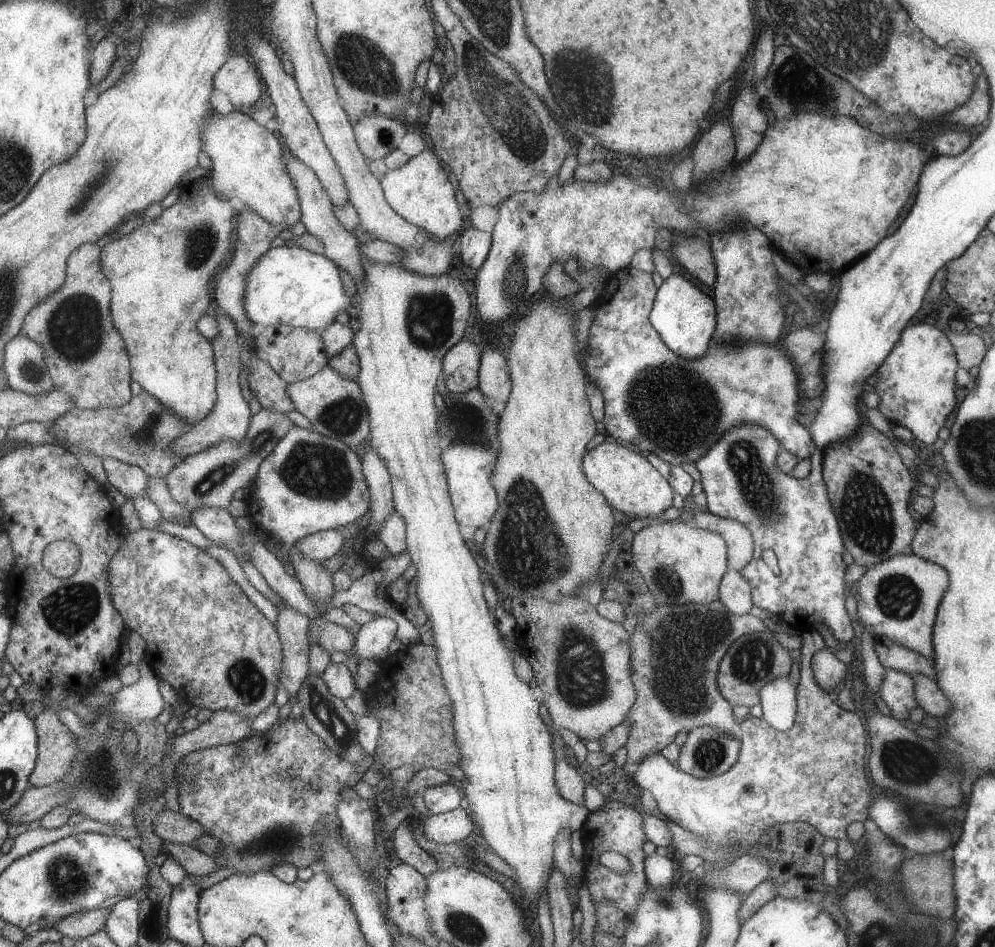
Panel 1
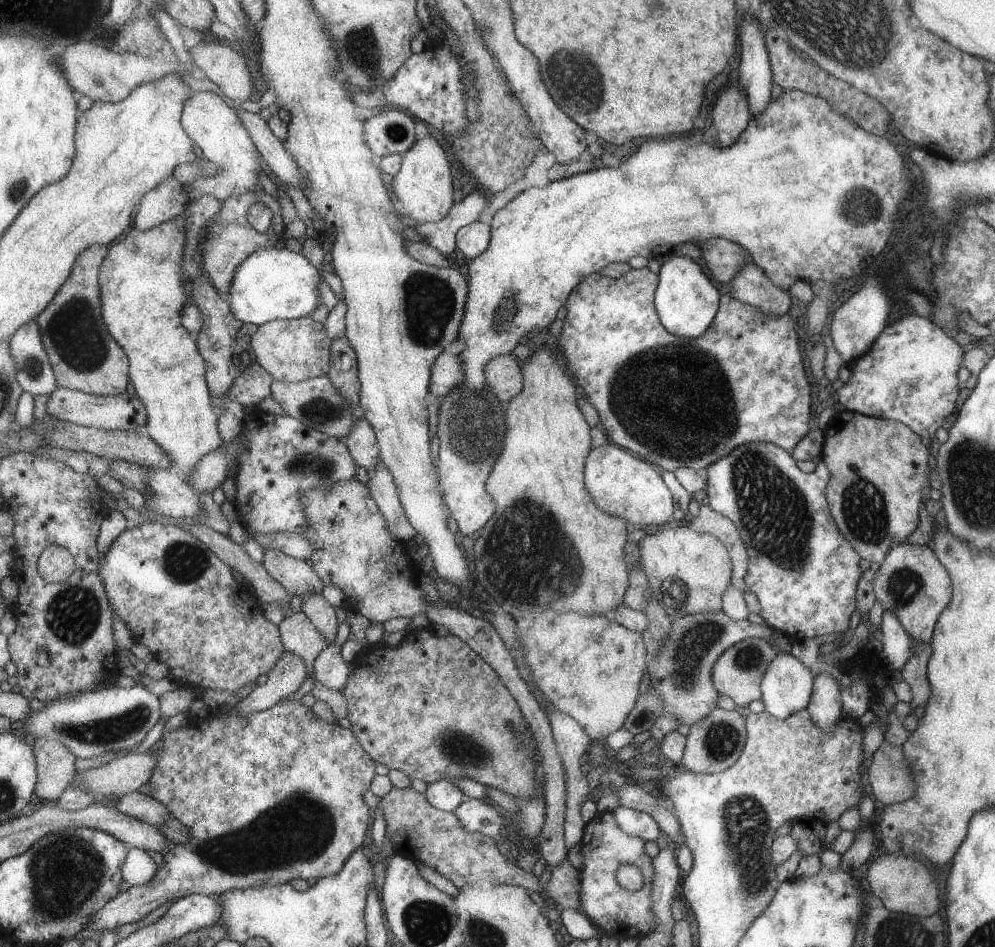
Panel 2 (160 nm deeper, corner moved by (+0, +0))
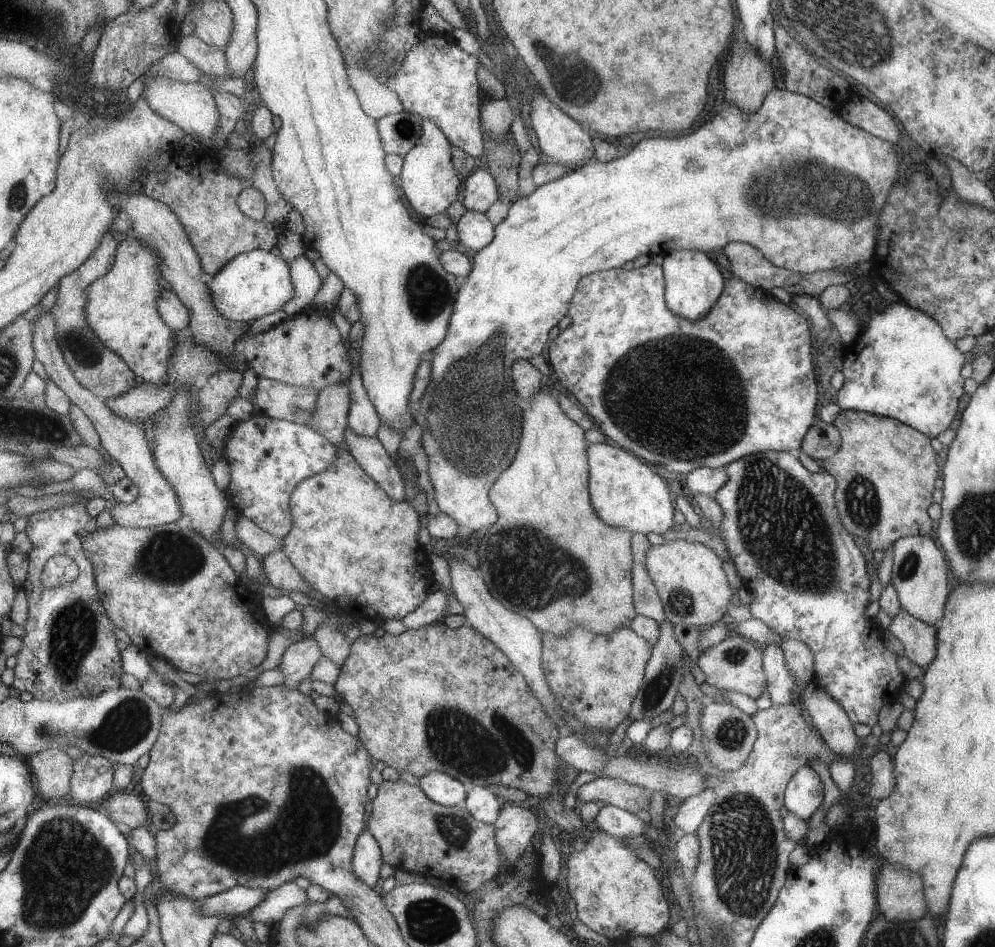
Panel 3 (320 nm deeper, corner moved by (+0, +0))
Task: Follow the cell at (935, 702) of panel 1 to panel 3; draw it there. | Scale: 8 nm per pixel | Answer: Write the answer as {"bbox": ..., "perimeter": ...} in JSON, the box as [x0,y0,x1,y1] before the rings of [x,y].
{"bbox":[886,607,936,672],"perimeter":[[[900,607],[886,630],[901,643],[903,655],[925,672],[936,656],[935,626],[915,620]]]}

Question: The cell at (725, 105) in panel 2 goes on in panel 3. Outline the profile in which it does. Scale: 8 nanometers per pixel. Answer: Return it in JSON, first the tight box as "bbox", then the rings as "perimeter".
{"bbox":[723,38,775,114],"perimeter":[[[739,38],[737,44],[731,50],[731,56],[723,68],[723,88],[725,88],[725,102],[735,104],[743,114],[756,112],[759,106],[762,106],[763,98],[766,98],[767,92],[774,88],[773,74],[775,70],[771,68],[769,60],[763,60],[759,52]]]}

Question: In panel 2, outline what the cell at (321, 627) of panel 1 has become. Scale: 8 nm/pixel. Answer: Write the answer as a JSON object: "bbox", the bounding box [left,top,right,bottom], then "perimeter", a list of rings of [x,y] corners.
{"bbox":[278,613,327,678],"perimeter":[[[290,613],[281,620],[278,630],[284,651],[297,656],[305,666],[305,678],[313,676],[313,660],[327,646],[327,636],[323,636],[301,613]]]}

